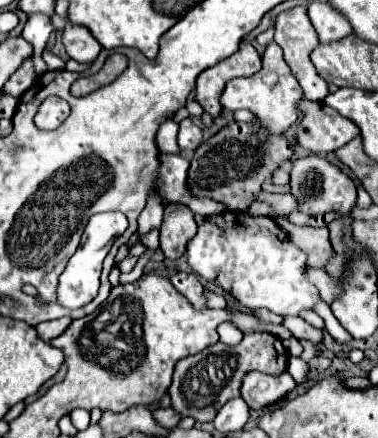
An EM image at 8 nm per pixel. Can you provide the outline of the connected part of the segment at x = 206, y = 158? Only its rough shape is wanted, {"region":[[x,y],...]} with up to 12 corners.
{"region":[[232,122],[196,148],[190,194],[246,210],[292,142]]}

